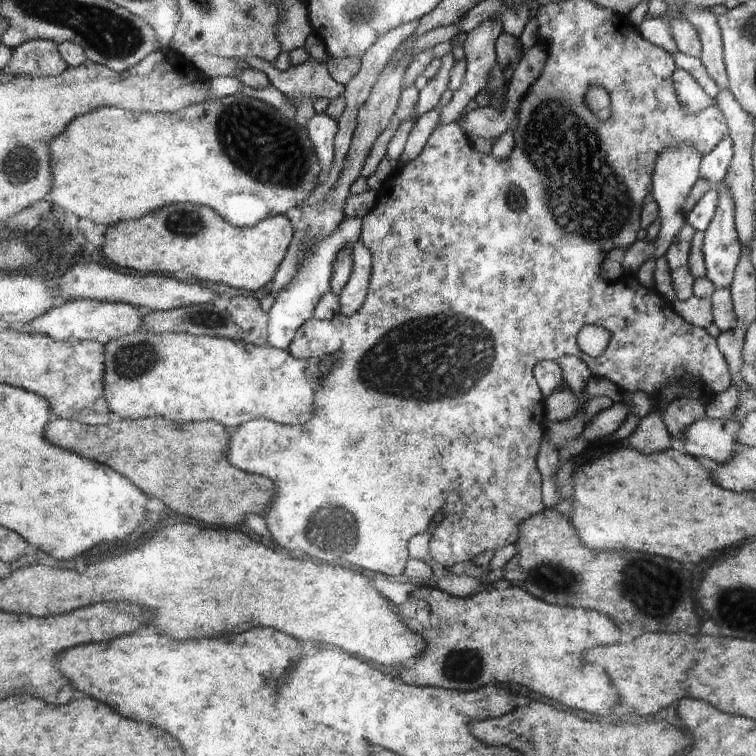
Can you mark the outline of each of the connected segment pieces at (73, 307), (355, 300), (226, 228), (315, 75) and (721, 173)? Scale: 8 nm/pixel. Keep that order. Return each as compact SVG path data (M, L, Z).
M90 299L77 301L62 301L46 315L36 319L34 323L23 326L26 332L42 333L57 341L76 339L79 341L98 341L107 344L124 335L131 335L141 326L144 310L126 303L101 303Z
M360 241L352 250L352 274L339 295L340 316L344 317L351 317L362 308L372 274L372 257L364 243Z
M172 204L136 222L122 222L105 232L103 254L108 260L142 275L156 273L194 281L260 290L275 278L290 250L295 228L286 216L274 216L254 228L234 228L214 210L194 204Z
M246 57L245 61L253 69L267 74L273 84L289 100L302 97L310 102L322 99L333 101L342 97L345 86L336 82L327 69L327 63L308 59L299 65L292 65L281 71L275 64L258 57Z
M729 134L718 142L700 161L699 178L708 180L710 184L718 185L724 180L733 159L733 142Z

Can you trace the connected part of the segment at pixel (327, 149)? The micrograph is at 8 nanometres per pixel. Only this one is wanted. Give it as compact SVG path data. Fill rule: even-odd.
M315 113L305 125L316 156L323 171L330 170L335 158L335 136L338 134L338 121L330 115Z

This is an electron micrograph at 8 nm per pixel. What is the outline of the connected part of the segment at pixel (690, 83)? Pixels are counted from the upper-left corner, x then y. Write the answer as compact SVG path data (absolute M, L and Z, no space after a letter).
M686 69L674 70L673 81L678 98L692 113L703 111L706 107L717 104L711 96L704 92L704 89Z

